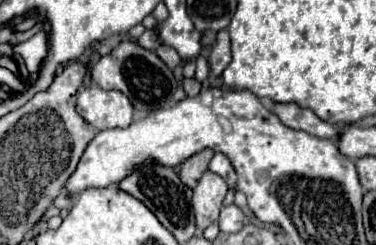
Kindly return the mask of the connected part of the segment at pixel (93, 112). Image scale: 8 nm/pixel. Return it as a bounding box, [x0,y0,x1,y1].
[77,85,133,129]

